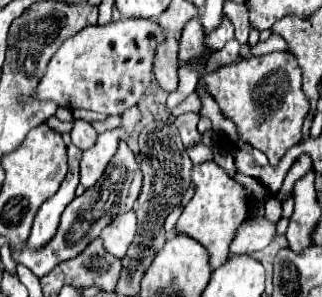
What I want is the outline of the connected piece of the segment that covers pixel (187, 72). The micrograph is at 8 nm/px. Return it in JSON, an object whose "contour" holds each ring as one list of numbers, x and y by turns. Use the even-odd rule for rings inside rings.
{"contour":[[199,61,188,63,179,69,179,85,174,92,168,95,166,102,169,112,195,90,199,79,197,71,200,71,203,65,204,63]]}

